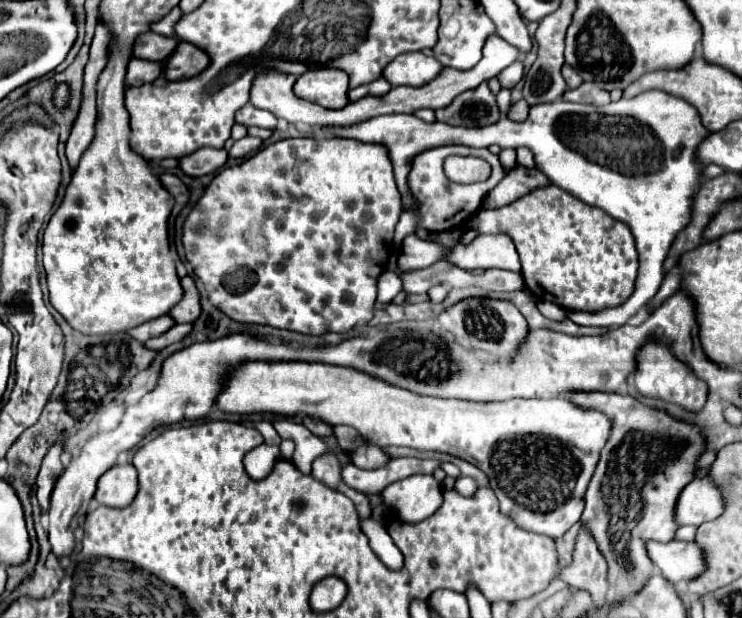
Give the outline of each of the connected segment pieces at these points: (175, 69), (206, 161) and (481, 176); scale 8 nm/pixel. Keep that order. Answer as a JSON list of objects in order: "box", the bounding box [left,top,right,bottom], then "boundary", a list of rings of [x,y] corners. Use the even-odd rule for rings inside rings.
[{"box":[162,42,208,82],"boundary":[[[180,42],[176,46],[176,52],[172,54],[172,60],[166,60],[162,76],[172,82],[186,80],[200,74],[206,66],[208,66],[208,56],[200,48],[188,42]]]},{"box":[180,148,228,176],"boundary":[[[200,148],[190,156],[180,158],[180,168],[188,176],[206,176],[220,170],[228,160],[228,152],[224,148]]]},{"box":[444,156,490,184],"boundary":[[[450,156],[444,162],[444,172],[452,182],[462,182],[462,184],[482,182],[490,176],[490,164],[478,157]],[[448,162],[450,162],[450,170],[448,170]]]}]

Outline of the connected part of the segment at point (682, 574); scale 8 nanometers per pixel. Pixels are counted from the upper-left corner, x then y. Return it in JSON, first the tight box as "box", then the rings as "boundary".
{"box":[646,540,704,584],"boundary":[[[648,540],[646,552],[652,564],[672,584],[678,584],[682,580],[692,580],[704,572],[702,552],[694,542],[672,540],[668,544],[660,544],[656,540]]]}

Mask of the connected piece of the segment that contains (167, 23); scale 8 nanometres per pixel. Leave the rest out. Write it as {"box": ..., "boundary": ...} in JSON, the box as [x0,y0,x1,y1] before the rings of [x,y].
{"box":[152,6,182,36],"boundary":[[[176,6],[168,16],[164,16],[160,22],[152,24],[152,32],[162,34],[162,36],[176,36],[174,26],[180,22],[180,18],[182,18],[182,12],[180,12],[180,8]]]}

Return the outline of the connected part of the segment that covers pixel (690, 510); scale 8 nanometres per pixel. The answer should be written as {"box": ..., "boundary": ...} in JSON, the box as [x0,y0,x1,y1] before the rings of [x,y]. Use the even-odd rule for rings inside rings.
{"box":[676,476,724,526],"boundary":[[[710,476],[694,478],[684,492],[680,492],[680,500],[676,502],[676,524],[678,526],[700,526],[702,522],[714,520],[724,510],[722,496]]]}

